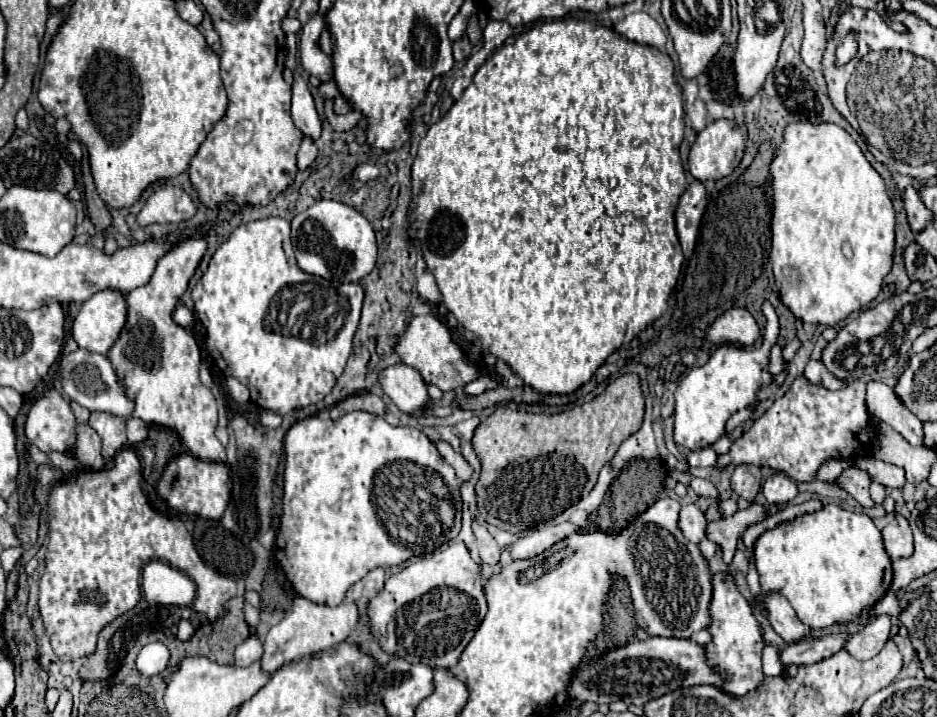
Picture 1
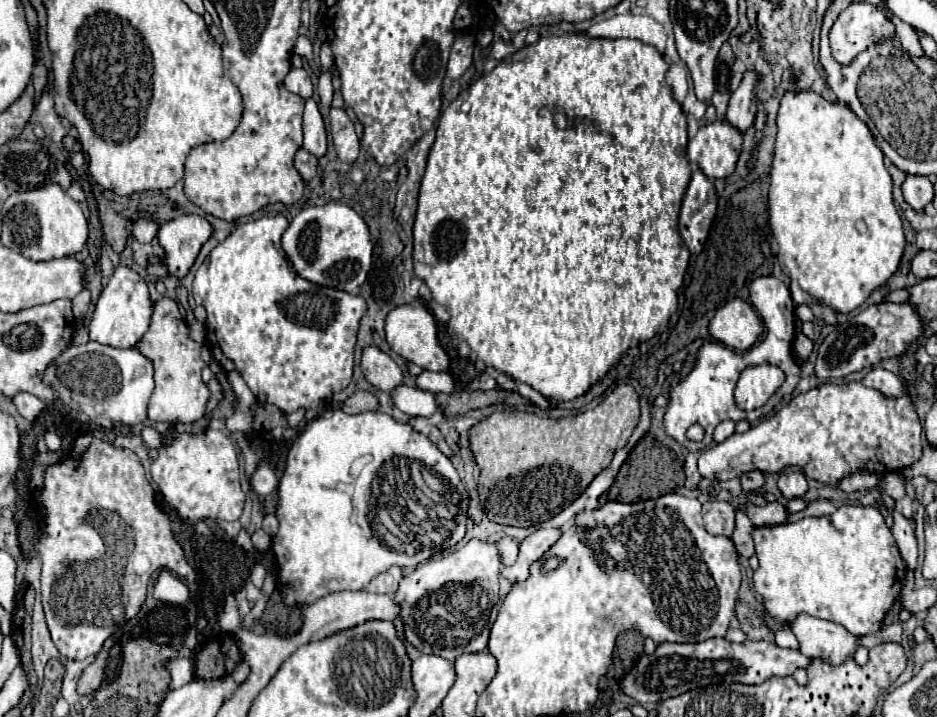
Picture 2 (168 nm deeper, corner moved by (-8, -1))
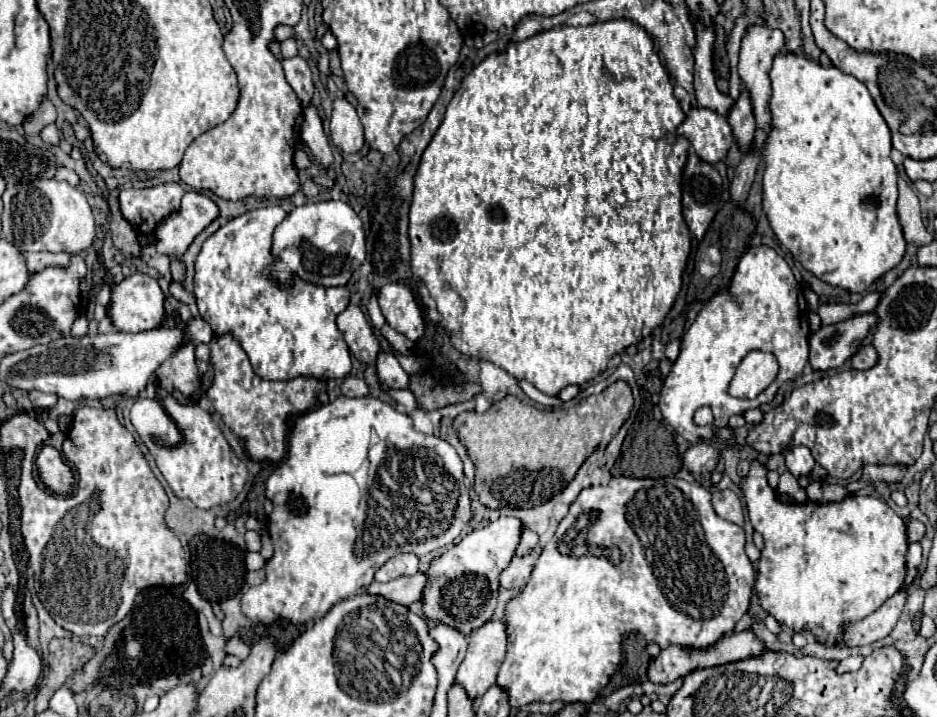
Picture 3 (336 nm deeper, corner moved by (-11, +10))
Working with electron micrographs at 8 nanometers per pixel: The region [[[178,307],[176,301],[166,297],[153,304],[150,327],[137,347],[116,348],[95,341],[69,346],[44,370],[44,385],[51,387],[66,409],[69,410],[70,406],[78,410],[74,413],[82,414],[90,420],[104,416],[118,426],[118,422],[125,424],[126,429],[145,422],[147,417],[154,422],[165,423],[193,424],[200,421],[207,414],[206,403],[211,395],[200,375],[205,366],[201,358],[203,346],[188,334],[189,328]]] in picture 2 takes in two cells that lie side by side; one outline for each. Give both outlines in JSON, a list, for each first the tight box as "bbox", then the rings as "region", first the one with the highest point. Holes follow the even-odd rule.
[{"bbox":[137,297,210,424],"region":[[[162,297],[153,304],[151,324],[137,344],[137,350],[150,358],[154,367],[155,388],[150,396],[147,415],[154,422],[193,424],[207,414],[206,403],[210,399],[206,383],[200,372],[205,366],[201,358],[202,345],[190,337],[179,304]]]},{"bbox":[43,341,155,428],"region":[[[88,341],[87,344],[71,345],[60,353],[59,358],[53,361],[43,373],[43,383],[51,387],[64,407],[69,410],[74,408],[74,413],[82,414],[86,418],[93,420],[97,416],[109,418],[119,426],[125,424],[124,428],[129,428],[134,424],[141,424],[146,421],[147,407],[149,406],[150,396],[155,388],[154,367],[152,360],[141,354],[137,347],[116,348],[105,346],[95,341]]]}]

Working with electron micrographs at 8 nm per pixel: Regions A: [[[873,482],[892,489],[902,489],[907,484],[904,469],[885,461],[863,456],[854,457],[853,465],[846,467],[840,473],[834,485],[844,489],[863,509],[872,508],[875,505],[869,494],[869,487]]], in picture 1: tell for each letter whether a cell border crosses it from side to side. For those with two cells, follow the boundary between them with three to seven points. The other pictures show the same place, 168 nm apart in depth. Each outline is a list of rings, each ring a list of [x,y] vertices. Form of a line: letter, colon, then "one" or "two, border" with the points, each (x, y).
A: two, border (854, 463), (857, 467), (862, 468), (873, 481)

